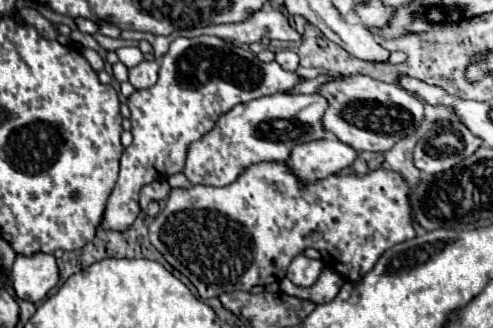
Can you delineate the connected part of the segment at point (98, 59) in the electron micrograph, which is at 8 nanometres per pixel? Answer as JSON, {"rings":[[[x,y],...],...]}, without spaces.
{"rings":[[[83,48],[82,54],[95,71],[100,72],[104,70],[105,61],[96,51],[90,48]]]}

